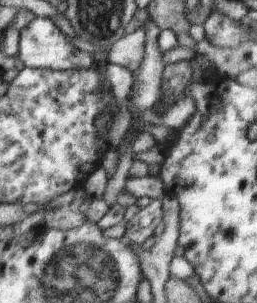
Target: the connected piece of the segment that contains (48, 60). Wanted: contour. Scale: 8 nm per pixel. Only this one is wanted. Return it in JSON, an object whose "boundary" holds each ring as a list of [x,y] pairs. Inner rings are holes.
{"boundary":[[[34,18],[26,27],[19,31],[19,52],[18,59],[21,60],[24,67],[44,68],[58,71],[71,69],[84,69],[87,67],[95,67],[97,63],[88,52],[82,52],[74,48],[68,41],[66,36],[58,29],[51,19]]]}

